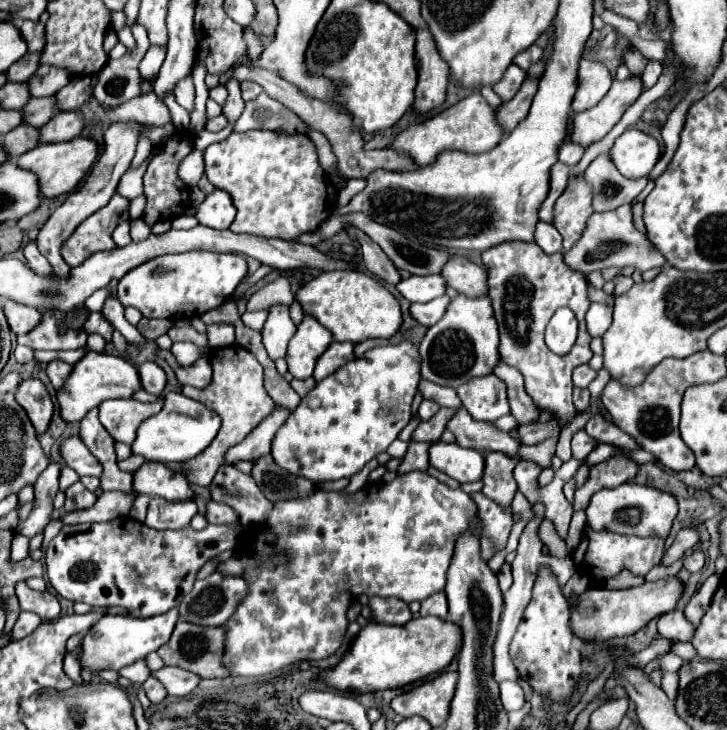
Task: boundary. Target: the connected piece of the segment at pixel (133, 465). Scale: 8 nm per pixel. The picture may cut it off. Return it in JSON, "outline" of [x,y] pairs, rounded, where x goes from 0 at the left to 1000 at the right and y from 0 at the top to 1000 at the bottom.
{"outline":[[[179,625],[179,627],[168,630],[168,633],[162,633],[162,641],[171,644],[171,647],[184,647],[184,644],[190,644],[198,633],[201,633],[201,630],[193,627],[193,625]]]}

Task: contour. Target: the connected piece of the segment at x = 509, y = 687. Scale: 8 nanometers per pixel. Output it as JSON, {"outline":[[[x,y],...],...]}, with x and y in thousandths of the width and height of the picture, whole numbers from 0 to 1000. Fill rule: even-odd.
{"outline":[[[704,932],[688,934],[688,959],[699,975],[715,973],[721,967],[721,948],[718,948],[715,937],[704,934]]]}

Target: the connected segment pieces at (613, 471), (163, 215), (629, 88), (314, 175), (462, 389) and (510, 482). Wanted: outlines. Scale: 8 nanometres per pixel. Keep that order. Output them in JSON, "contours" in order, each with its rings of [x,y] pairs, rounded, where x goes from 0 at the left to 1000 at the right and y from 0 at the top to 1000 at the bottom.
{"contours":[[[[842,625],[812,641],[809,658],[790,674],[790,699],[803,699],[812,688],[812,679],[825,668],[847,668],[867,660],[878,649],[878,636],[861,625]]],[[[242,178],[239,184],[231,184],[212,200],[212,211],[204,222],[204,230],[198,236],[198,266],[201,266],[201,282],[198,282],[198,304],[212,310],[217,301],[237,301],[242,296],[250,296],[261,282],[261,255],[256,255],[245,241],[248,222],[267,205],[267,181],[264,178]]],[[[880,104],[864,107],[858,112],[845,110],[836,129],[817,148],[790,156],[784,192],[801,200],[828,192],[845,175],[845,170],[850,170],[856,156],[875,140],[883,123],[886,118]]],[[[341,178],[319,181],[311,192],[292,197],[281,208],[283,241],[294,258],[303,258],[319,268],[319,277],[327,288],[325,301],[319,304],[319,318],[341,318],[363,326],[388,326],[404,329],[418,318],[432,318],[454,293],[462,288],[465,258],[443,233],[435,211],[435,200],[424,186],[388,186],[374,178]]],[[[680,512],[646,518],[635,529],[630,529],[627,537],[635,548],[635,556],[652,575],[680,578],[688,570],[702,567],[693,523],[688,523],[688,518],[682,518]]],[[[674,619],[669,627],[669,638],[666,638],[666,668],[663,674],[680,685],[693,701],[704,704],[704,682],[710,677],[710,658],[704,652],[707,644],[707,630],[696,627],[688,619]]]]}

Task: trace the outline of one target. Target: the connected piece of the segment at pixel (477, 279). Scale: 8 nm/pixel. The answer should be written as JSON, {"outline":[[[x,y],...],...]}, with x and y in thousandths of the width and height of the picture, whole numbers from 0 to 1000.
{"outline":[[[622,351],[608,373],[605,373],[613,384],[616,392],[622,392],[630,400],[638,400],[644,405],[660,405],[671,400],[671,389],[669,389],[669,370],[652,359],[646,359],[638,351]]]}

